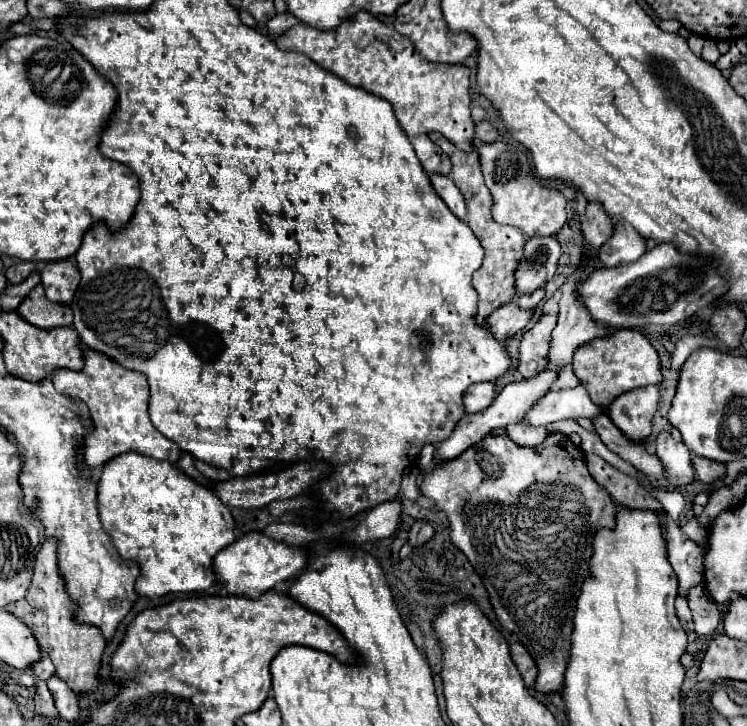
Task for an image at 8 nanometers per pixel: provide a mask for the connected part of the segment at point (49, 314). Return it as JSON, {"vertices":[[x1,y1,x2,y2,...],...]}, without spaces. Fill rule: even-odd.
{"vertices":[[36,285,30,295,20,303,18,315,34,327,40,329,56,329,72,325,72,309,68,305,52,303,44,295,44,287]]}

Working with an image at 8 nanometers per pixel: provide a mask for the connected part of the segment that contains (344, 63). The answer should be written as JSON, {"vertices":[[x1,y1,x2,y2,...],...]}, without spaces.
{"vertices":[[366,11,356,13,352,19,346,19,336,29,328,31,298,23,282,35,272,37,272,41,278,49,304,53,346,83,372,91,374,95,390,101,394,115,414,145,414,151,426,173,450,173,450,159,428,139,430,131,442,133,462,151,474,149,476,123,470,115,470,69,460,63,444,65,422,59,422,55,414,51,410,39,398,35,398,31,384,25]]}

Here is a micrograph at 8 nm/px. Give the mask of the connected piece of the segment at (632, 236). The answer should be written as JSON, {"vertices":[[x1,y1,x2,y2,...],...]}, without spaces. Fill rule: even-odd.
{"vertices":[[616,223,612,237,598,249,598,259,604,267,614,263,632,263,646,253,646,239,628,223]]}

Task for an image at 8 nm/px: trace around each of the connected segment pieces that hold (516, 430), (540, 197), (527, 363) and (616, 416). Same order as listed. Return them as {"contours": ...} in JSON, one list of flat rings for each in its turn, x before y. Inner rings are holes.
{"contours":[[[514,423,510,427,506,427,506,433,510,435,510,439,518,445,538,445,546,439,548,429,546,427,530,427,530,425,522,425,522,423]],[[494,141,478,147,486,187,492,195,492,217,496,223,518,227,526,237,556,235,566,223,566,197,558,189,544,187,530,169,530,155,522,145]],[[544,315,540,321,524,333,520,341,520,359,518,373,524,379,532,379,534,375,546,371,546,355,552,339,552,329,556,327,556,315]],[[648,385,616,397,608,409,608,417,630,441,646,441,656,409,658,385]]]}

